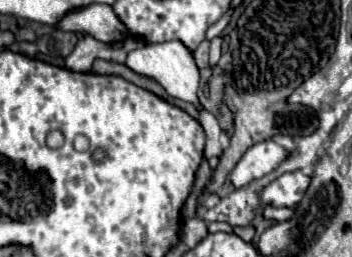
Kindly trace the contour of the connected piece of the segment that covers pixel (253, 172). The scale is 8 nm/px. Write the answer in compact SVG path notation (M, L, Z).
M273 140L259 142L245 152L245 156L237 162L237 166L235 166L235 170L231 172L229 178L231 178L235 188L247 186L249 182L253 182L257 178L263 178L265 174L275 170L289 156L291 156L291 152L283 146L279 146Z

